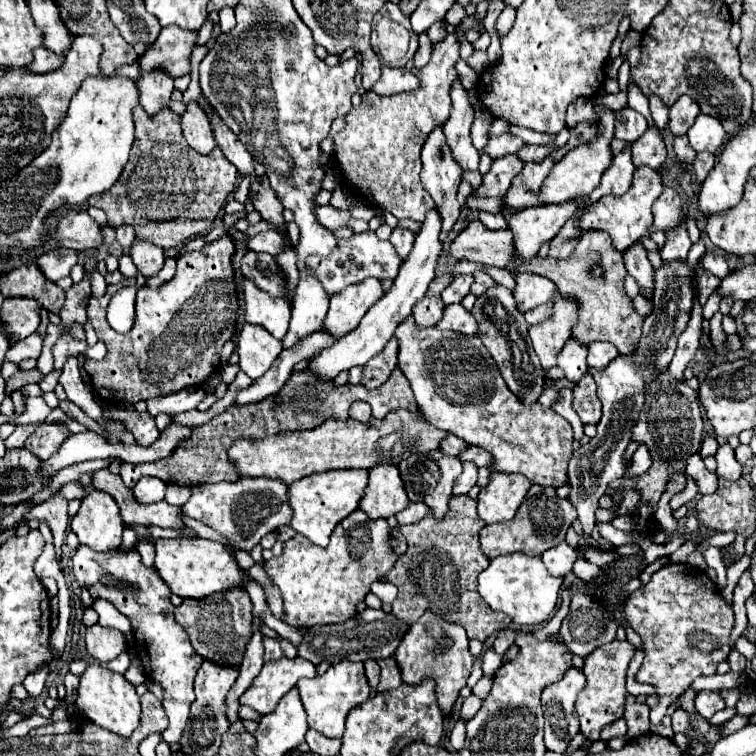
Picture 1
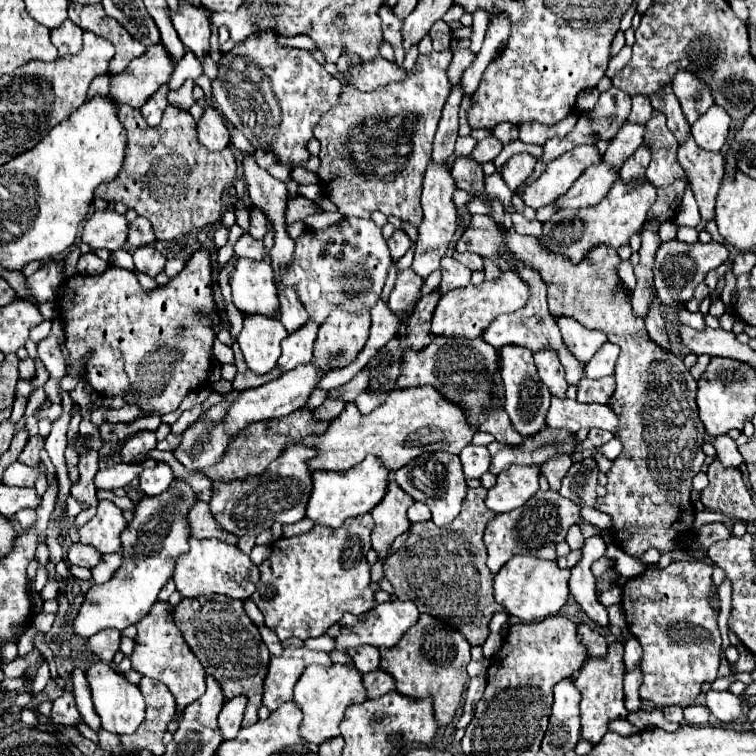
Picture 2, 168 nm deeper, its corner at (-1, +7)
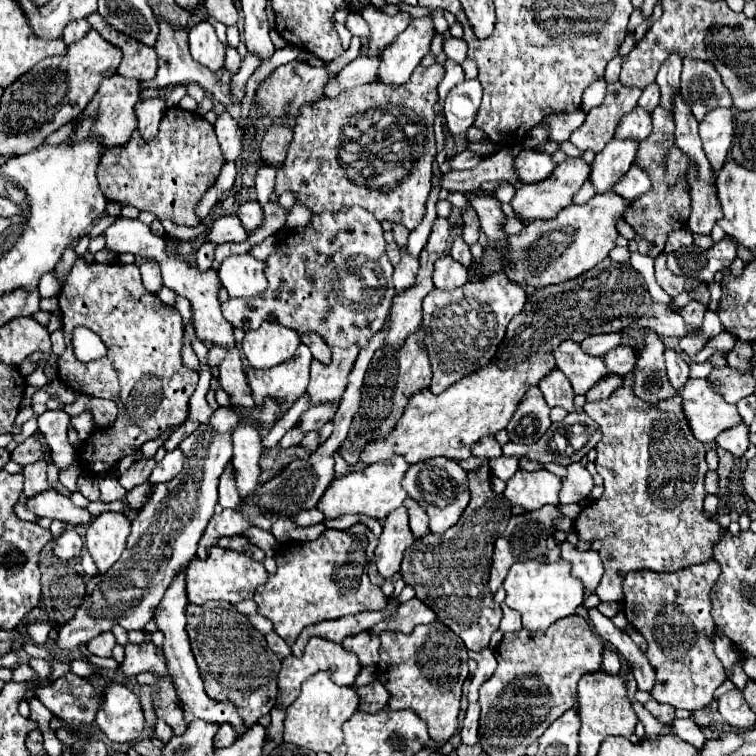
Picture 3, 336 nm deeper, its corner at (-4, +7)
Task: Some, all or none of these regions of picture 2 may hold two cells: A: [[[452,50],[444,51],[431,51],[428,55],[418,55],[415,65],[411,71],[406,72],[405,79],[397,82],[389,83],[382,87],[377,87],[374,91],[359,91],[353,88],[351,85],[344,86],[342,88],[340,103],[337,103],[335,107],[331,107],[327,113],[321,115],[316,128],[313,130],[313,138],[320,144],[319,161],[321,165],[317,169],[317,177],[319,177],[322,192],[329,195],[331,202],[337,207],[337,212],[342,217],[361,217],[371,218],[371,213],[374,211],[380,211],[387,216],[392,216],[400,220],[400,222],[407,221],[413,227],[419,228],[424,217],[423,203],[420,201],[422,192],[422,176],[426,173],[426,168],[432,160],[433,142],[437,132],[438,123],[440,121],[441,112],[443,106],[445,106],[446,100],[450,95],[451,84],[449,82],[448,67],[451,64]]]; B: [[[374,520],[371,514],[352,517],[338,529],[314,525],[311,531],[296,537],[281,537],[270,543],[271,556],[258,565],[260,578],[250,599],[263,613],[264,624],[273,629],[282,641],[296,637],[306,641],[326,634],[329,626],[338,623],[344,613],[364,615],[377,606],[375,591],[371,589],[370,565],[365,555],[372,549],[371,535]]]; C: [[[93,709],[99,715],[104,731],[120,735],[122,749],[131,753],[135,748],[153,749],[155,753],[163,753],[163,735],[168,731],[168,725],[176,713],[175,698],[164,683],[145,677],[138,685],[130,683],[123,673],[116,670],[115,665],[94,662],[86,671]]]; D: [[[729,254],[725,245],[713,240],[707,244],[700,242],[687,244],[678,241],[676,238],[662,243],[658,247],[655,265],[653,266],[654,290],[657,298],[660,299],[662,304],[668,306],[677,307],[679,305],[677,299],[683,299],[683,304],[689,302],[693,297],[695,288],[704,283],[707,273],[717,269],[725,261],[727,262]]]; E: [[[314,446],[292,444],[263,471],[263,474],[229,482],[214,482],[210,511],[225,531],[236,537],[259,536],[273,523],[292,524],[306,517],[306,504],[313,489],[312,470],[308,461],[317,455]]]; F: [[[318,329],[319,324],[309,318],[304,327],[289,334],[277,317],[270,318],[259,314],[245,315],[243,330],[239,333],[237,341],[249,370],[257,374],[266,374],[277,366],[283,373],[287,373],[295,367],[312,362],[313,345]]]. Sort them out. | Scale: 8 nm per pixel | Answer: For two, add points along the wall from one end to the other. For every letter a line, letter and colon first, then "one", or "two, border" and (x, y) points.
A: one
B: one
C: two, border (138, 685), (144, 700), (145, 714), (143, 720), (135, 732), (120, 735)
D: one
E: one
F: two, border (290, 334), (280, 343), (281, 351), (276, 360), (276, 365)

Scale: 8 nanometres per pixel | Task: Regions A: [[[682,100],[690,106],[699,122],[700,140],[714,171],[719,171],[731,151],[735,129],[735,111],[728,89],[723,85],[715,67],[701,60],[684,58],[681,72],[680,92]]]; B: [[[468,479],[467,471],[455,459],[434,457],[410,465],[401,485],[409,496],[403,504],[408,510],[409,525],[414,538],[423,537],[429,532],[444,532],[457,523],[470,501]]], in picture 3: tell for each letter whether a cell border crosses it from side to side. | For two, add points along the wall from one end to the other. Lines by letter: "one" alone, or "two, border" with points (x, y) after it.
A: two, border (732, 108), (726, 106), (712, 108), (699, 122)
B: two, border (409, 495), (425, 511), (428, 518), (429, 531)

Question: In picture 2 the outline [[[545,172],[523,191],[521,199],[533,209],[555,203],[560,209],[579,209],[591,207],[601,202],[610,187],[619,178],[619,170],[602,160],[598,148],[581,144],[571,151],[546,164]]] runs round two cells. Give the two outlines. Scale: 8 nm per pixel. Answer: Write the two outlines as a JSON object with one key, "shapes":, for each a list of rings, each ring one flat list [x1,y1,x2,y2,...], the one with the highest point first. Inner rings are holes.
{"shapes":[[[581,144,546,164,545,172,523,191,521,199,533,209,545,207,565,195,587,167,602,160,598,148]],[[601,160,598,164,587,167,569,191,554,203,560,209,591,207,601,202,617,178,619,170]]]}

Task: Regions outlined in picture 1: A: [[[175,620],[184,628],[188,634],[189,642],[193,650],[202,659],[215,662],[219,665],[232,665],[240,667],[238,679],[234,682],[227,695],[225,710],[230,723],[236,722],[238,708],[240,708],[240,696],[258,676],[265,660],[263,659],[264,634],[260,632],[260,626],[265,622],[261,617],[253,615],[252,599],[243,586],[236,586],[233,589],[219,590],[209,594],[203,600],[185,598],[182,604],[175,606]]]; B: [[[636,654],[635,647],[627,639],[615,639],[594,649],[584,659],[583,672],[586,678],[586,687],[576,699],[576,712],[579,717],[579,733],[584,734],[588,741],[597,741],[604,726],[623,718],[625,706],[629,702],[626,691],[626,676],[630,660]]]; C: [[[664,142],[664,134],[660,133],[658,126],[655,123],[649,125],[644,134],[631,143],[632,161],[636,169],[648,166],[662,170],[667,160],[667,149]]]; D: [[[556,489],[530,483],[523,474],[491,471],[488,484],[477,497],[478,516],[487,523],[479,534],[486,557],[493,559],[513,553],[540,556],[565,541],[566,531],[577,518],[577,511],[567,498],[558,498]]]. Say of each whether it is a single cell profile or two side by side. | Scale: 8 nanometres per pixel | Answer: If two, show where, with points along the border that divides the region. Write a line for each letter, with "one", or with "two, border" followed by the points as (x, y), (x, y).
A: two, border (253, 615), (251, 619), (251, 635), (244, 646), (239, 665)
B: one
C: one
D: two, border (532, 483), (513, 517), (509, 520), (487, 523)

